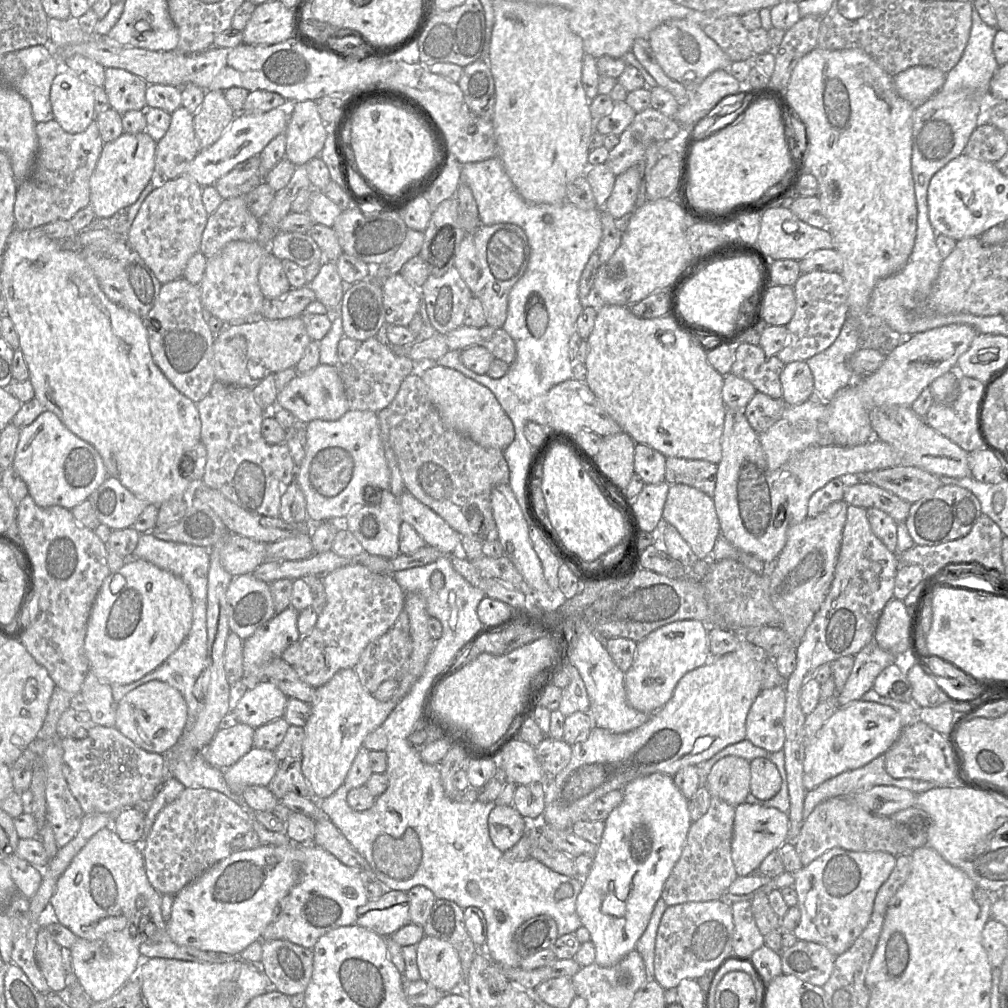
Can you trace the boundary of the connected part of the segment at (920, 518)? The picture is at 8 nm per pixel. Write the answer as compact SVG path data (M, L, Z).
M942 485L930 495L911 504L905 525L915 545L938 545L967 535L982 515L978 498L957 485Z

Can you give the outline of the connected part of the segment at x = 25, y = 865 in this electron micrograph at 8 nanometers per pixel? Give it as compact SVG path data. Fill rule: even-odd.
M15 853L2 860L10 869L10 875L19 893L32 898L39 889L43 871L28 861L18 857Z

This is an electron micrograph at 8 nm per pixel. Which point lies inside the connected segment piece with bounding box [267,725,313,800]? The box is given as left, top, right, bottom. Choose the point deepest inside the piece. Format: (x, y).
(288, 778)

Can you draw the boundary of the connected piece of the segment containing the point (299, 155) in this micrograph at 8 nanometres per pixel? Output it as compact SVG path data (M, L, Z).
M316 101L289 104L290 118L285 130L285 158L295 166L318 157L327 138L327 125L321 119Z

